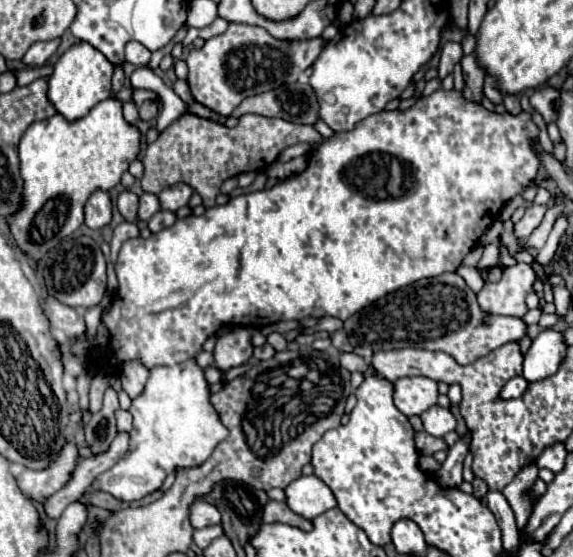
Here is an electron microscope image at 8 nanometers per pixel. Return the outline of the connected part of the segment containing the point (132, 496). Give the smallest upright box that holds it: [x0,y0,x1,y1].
[98,359,228,501]

